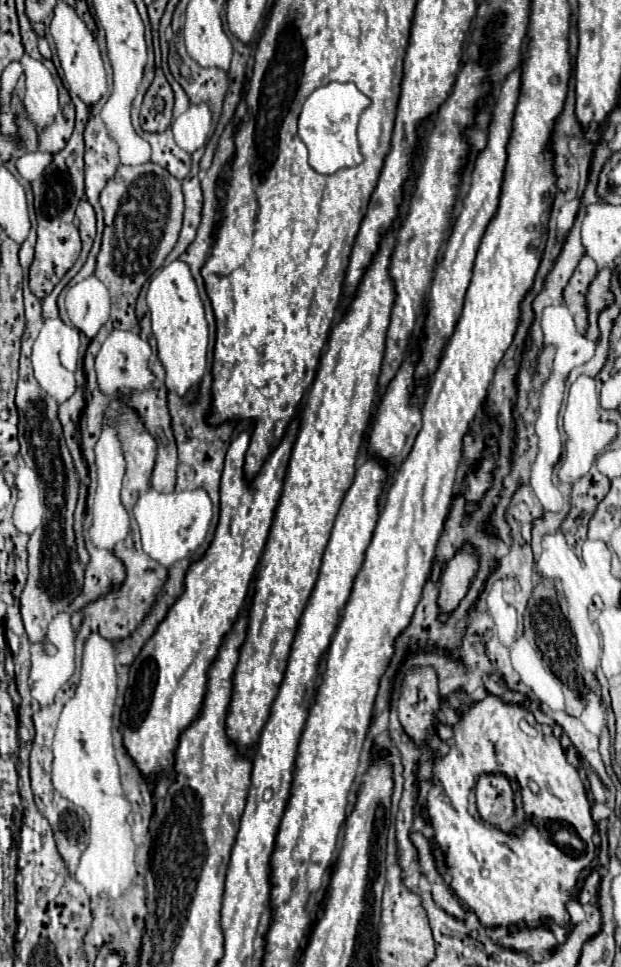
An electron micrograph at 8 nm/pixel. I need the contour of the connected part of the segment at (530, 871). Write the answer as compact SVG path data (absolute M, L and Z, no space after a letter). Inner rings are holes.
M487 693L487 697L481 699L481 701L477 701L477 703L473 703L473 705L469 707L469 711L457 715L457 723L451 727L451 731L453 731L453 737L445 741L445 743L449 745L447 755L435 759L435 763L433 763L433 777L435 777L435 779L433 779L433 787L435 787L435 789L431 789L429 795L427 795L427 815L429 815L429 823L431 823L431 827L433 827L433 839L439 841L439 843L445 843L445 847L447 847L445 859L447 859L447 869L449 869L449 873L451 873L451 877L453 877L451 889L455 891L455 895L457 895L463 903L467 903L467 905L475 911L475 915L479 917L479 921L481 921L485 927L497 927L497 925L509 927L509 925L523 925L523 923L531 925L531 923L547 921L549 917L553 917L555 923L559 923L559 925L563 925L563 927L569 929L569 915L567 915L567 911L565 911L565 903L571 899L571 893L575 891L577 875L579 875L585 867L589 867L591 861L597 857L597 849L595 849L595 843L593 843L595 821L591 819L591 805L589 805L589 801L587 801L585 787L583 787L583 783L581 783L581 779L579 779L579 773L577 773L577 769L575 769L573 765L567 763L567 755L565 755L565 751L563 751L559 739L553 735L551 725L537 725L533 713L529 713L523 705L505 703L499 695ZM521 719L527 719L529 723L533 723L533 725L537 727L537 735L535 735L535 737L529 737L527 733L521 731L521 727L519 727L519 721L521 721ZM495 769L507 769L507 777L515 777L515 781L517 781L517 787L519 787L519 793L521 793L521 799L523 799L523 809L525 809L525 815L529 817L527 827L525 827L525 829L519 829L519 833L505 833L505 831L501 831L499 827L493 827L493 825L489 825L489 823L483 823L483 821L475 821L475 819L469 815L469 811L467 811L467 797L469 797L469 793L473 791L473 787L475 787L475 783L477 783L477 777L479 777L481 773L495 774Z

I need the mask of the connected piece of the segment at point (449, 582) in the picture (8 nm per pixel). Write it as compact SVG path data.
M465 547L445 565L439 583L439 605L443 613L449 613L459 605L475 573L477 573L477 555L473 547Z

